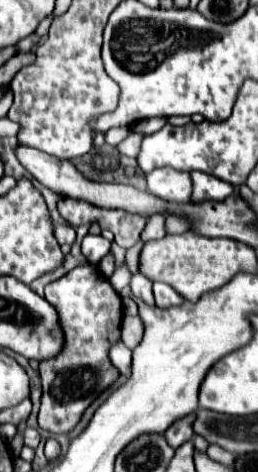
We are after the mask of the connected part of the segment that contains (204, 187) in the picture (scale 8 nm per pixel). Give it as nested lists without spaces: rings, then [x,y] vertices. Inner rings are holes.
[[[191,172],[193,178],[193,202],[201,200],[225,200],[235,192],[235,188],[229,182],[223,182],[211,174],[205,172]]]

